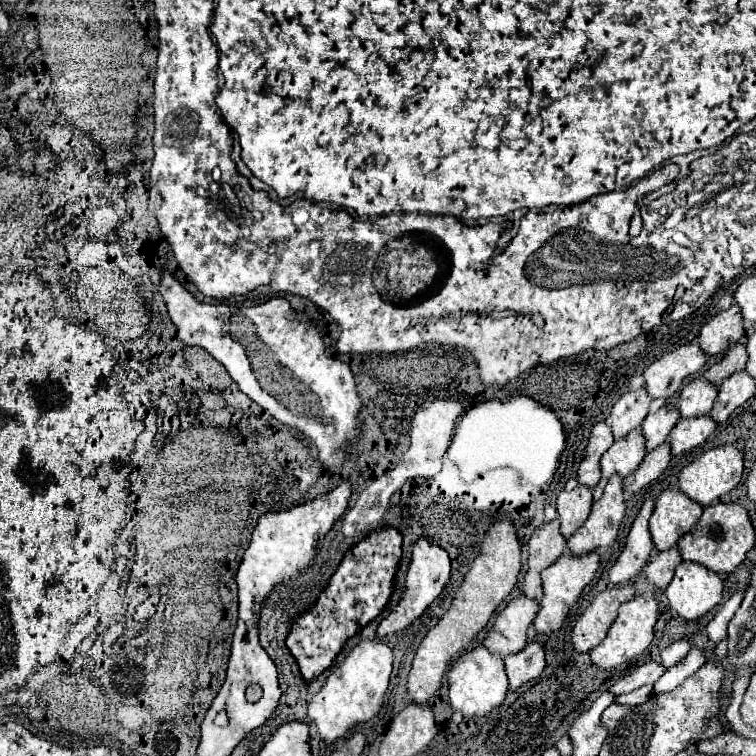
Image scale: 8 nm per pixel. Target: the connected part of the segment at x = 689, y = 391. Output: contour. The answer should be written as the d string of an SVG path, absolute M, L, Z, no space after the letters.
M695 378L687 382L681 390L679 412L683 418L705 416L711 412L715 398L717 398L717 386L707 382L705 378Z

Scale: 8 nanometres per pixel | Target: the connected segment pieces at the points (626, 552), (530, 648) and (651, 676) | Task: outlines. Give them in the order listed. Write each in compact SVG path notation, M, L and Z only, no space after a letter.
M647 498L637 514L637 518L631 524L629 536L625 540L625 548L619 554L617 562L609 570L609 582L611 584L625 584L633 576L639 574L639 568L649 562L649 554L653 550L653 540L649 534L649 518L653 514L653 504L655 498Z
M529 642L519 654L509 654L505 658L505 670L509 676L509 690L535 680L545 668L545 652L539 642Z
M647 662L639 668L635 668L631 674L623 676L621 680L617 680L609 692L615 694L615 696L621 696L621 694L627 694L627 692L633 692L645 684L655 684L659 678L663 676L663 666L657 664L657 662Z

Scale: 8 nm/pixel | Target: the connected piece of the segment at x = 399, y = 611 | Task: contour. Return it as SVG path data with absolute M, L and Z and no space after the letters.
M419 538L411 550L411 562L409 562L409 570L405 574L405 592L401 594L399 604L395 606L395 610L383 618L377 626L377 636L383 638L387 634L395 634L401 632L403 628L407 628L413 620L417 620L423 610L441 594L441 590L445 588L445 584L449 582L449 572L451 572L451 560L447 556L447 552L443 548L439 548L437 544L431 544L427 538Z

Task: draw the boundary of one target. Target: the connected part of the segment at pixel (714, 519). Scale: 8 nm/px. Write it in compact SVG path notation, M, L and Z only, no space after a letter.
M719 502L707 506L699 522L677 540L681 558L687 562L697 562L717 574L731 574L747 556L755 544L755 530L747 516L747 510L733 502Z

